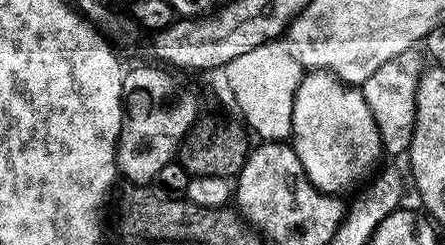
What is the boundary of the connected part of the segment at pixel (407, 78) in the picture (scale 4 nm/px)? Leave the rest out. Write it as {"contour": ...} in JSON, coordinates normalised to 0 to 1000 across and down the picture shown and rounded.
{"contour":[[[939,200],[901,212],[901,229],[883,229],[874,261],[847,278],[847,294],[838,294],[838,310],[829,310],[825,339],[811,355],[816,392],[845,482],[863,633],[881,629],[883,641],[897,645],[903,629],[908,641],[924,624],[937,522],[937,376],[955,298],[951,253],[955,257],[953,224]]]}

